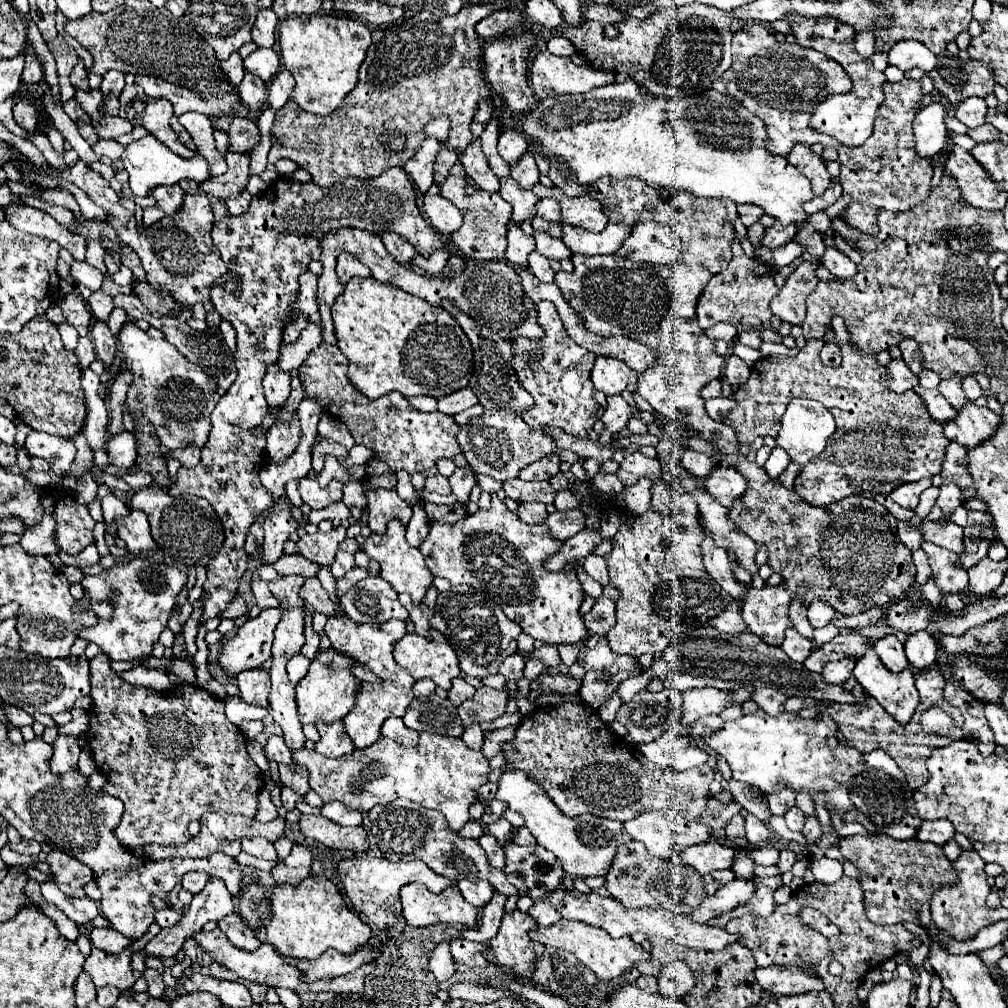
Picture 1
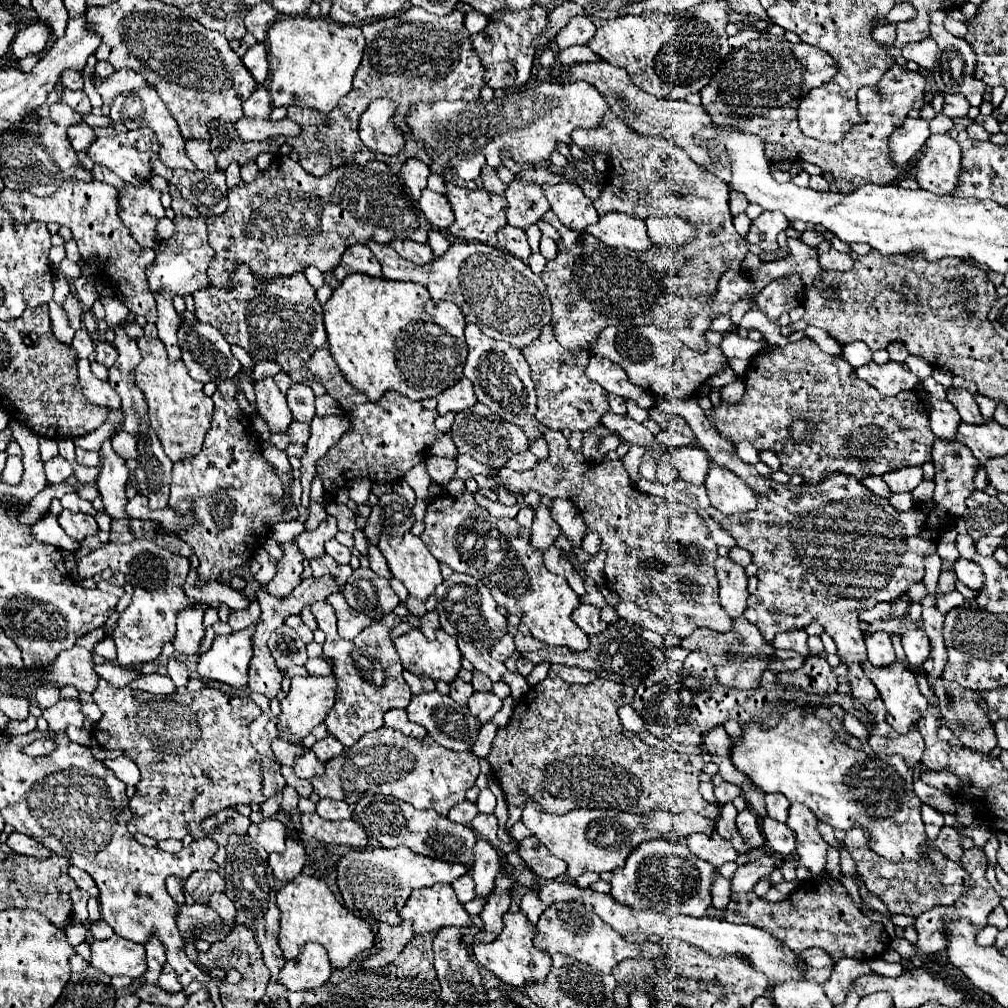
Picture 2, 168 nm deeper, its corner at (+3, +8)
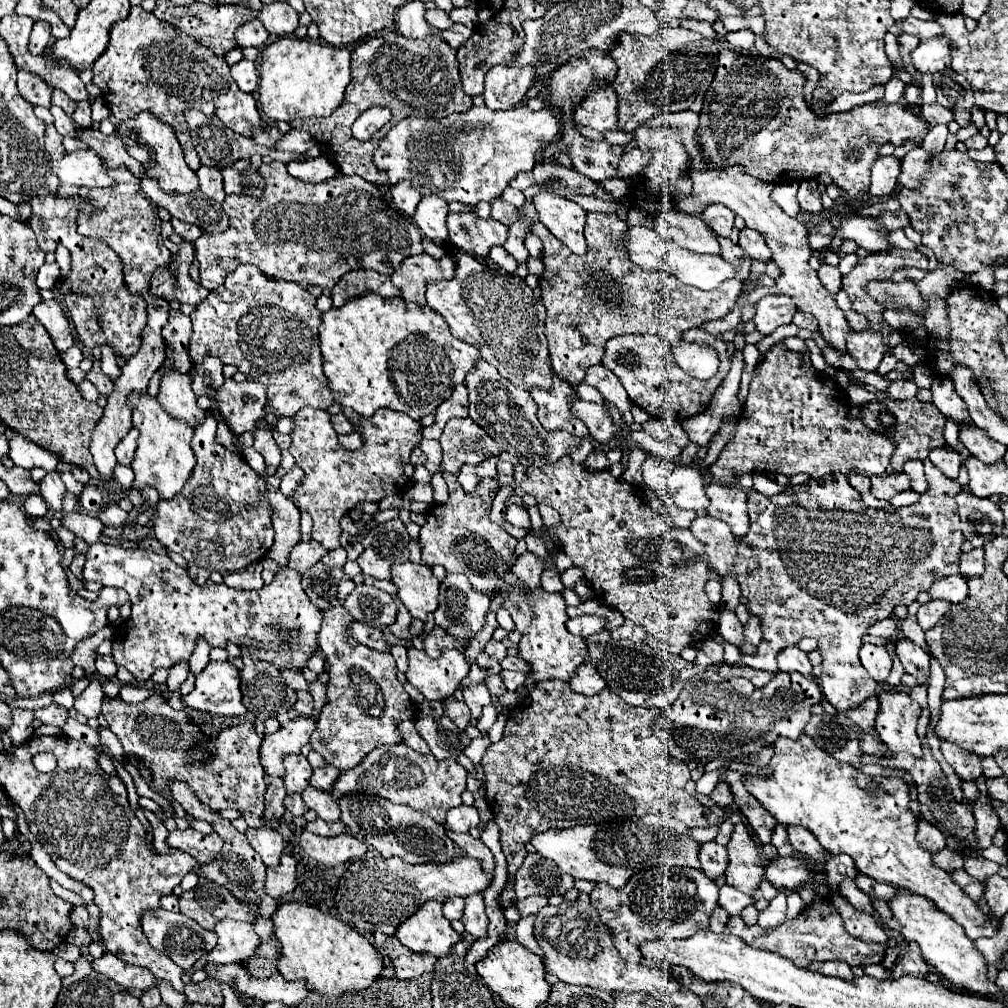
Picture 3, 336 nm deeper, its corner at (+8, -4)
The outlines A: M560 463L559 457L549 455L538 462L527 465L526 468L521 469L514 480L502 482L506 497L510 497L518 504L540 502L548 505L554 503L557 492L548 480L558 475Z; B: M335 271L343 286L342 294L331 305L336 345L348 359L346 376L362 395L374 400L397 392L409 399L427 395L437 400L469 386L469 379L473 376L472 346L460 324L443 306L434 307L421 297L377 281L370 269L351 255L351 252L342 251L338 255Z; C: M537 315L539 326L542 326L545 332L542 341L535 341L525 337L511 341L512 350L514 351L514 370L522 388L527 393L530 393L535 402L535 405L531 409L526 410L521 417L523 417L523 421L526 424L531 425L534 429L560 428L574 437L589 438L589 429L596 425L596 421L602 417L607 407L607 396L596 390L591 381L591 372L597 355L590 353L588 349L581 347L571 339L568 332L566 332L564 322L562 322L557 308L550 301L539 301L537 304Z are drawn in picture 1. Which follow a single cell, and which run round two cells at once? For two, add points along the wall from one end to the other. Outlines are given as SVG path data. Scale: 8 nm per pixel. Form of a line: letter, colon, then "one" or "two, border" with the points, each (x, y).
A: two, border (517, 477), (526, 481), (534, 479), (547, 480)
B: two, border (373, 276), (354, 276), (342, 285)
C: one

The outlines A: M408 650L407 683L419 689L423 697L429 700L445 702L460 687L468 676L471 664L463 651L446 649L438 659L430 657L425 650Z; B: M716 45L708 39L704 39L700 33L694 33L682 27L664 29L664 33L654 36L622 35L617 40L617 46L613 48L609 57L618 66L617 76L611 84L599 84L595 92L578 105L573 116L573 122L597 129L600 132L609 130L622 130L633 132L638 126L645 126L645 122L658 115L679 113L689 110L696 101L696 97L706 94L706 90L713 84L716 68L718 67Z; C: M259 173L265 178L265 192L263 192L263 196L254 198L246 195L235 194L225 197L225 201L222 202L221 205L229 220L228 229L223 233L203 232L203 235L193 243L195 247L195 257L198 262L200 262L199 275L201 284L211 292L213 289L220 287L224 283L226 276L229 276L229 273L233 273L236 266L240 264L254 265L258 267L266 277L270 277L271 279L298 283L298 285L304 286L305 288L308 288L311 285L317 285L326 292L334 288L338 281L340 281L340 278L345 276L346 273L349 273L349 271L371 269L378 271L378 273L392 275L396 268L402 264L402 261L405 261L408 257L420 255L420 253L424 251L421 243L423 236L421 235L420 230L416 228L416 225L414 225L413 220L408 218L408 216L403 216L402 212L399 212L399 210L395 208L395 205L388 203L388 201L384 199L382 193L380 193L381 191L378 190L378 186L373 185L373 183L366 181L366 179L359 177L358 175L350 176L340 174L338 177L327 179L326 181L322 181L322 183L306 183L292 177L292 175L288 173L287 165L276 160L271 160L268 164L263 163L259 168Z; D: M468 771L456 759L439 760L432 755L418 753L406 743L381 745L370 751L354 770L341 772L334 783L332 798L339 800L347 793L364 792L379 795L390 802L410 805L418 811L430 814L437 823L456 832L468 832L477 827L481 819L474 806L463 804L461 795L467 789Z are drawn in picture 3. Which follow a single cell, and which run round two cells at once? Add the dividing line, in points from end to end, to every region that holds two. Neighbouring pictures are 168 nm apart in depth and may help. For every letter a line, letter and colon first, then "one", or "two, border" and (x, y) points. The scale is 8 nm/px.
A: one
B: two, border (611, 84), (617, 98), (615, 109), (619, 129)
C: one
D: two, border (463, 804), (452, 807), (446, 813), (445, 825)

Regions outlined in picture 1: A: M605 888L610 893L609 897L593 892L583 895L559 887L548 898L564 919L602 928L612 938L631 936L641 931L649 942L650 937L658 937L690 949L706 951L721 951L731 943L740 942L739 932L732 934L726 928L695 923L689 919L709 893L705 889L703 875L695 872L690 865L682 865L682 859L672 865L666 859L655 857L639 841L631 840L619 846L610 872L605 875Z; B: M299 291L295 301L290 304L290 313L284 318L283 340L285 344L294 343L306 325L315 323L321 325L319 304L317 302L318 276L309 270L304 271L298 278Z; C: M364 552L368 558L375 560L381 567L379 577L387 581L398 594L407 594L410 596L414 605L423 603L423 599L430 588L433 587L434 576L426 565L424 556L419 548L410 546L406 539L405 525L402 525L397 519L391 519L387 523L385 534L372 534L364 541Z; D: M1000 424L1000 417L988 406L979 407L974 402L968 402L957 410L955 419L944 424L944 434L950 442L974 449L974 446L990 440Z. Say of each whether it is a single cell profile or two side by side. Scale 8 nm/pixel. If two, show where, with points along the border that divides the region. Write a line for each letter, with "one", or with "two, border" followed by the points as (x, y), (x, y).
A: two, border (610, 896), (628, 908), (666, 908), (675, 914), (688, 916)
B: two, border (308, 322), (303, 315), (299, 315), (284, 327)
C: one
D: one

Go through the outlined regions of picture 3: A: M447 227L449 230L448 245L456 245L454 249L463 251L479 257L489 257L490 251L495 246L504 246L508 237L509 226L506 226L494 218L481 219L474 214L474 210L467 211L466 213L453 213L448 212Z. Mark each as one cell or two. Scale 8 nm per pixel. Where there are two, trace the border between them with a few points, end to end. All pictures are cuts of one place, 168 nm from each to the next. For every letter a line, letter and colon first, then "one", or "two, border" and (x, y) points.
A: one

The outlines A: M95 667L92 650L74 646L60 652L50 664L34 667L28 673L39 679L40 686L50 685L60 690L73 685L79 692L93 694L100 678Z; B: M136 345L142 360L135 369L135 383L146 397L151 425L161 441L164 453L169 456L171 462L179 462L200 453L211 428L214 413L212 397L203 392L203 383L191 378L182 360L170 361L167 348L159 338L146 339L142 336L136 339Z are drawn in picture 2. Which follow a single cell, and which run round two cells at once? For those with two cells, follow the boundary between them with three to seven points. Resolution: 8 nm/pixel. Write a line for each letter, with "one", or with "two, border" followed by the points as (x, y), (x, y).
A: one
B: one

